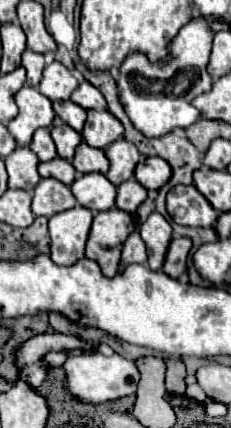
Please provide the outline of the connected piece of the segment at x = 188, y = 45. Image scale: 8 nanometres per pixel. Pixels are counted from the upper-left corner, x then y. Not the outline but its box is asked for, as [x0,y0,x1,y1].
[116,16,212,138]

